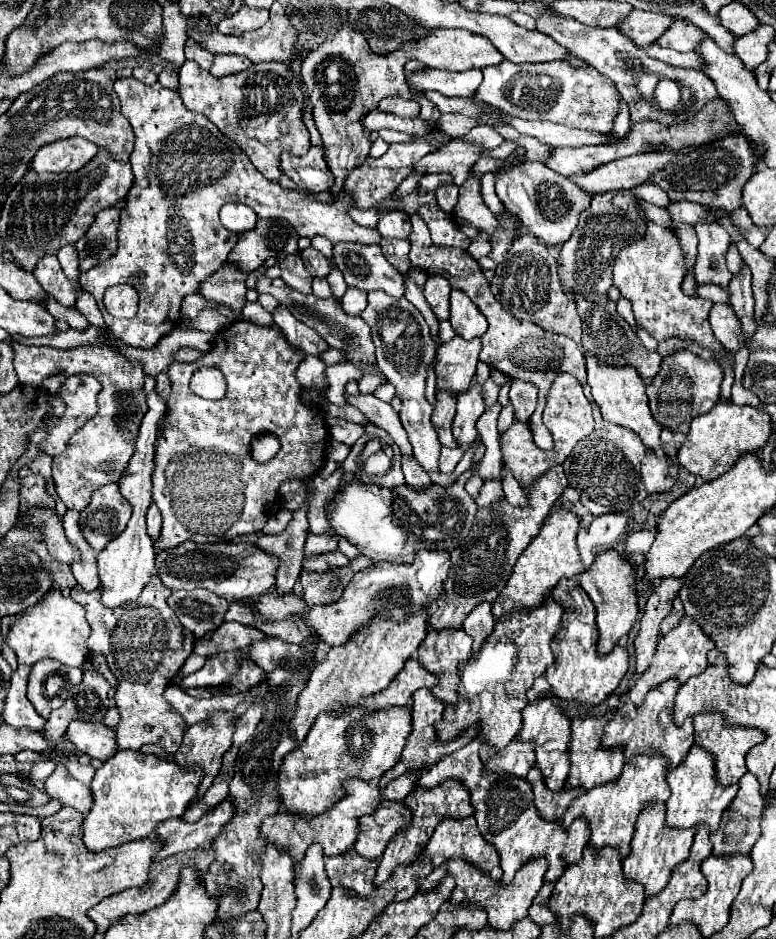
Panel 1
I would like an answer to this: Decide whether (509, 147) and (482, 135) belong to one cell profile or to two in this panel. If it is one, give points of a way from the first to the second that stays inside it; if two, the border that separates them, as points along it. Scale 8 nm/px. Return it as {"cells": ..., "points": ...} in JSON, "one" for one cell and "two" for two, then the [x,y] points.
{"cells":"two","points":[[484,149],[495,149],[505,141]]}

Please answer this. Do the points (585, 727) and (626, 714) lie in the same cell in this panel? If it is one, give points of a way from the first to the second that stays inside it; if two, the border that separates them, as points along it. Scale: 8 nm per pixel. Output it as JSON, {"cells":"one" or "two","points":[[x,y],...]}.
{"cells":"two","points":[[611,716],[611,720],[606,724],[606,728],[604,728],[602,744],[607,747],[623,746],[626,760]]}

